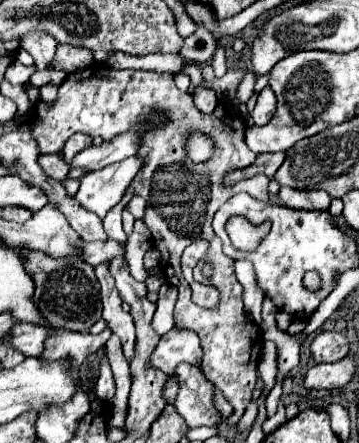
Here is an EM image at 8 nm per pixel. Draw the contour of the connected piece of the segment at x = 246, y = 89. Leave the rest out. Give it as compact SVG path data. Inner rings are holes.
M247 72L244 79L242 80L241 84L238 87L236 97L242 102L247 104L250 100L255 85L255 76L252 72Z

